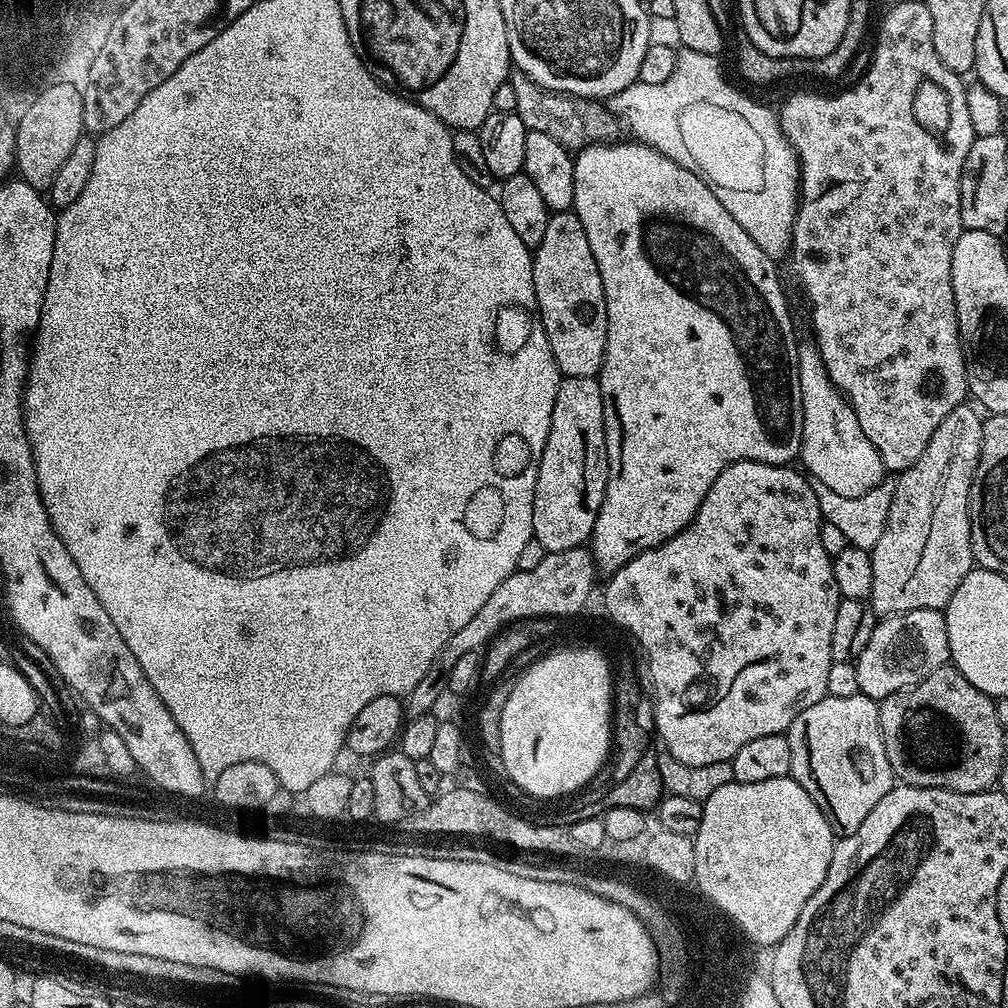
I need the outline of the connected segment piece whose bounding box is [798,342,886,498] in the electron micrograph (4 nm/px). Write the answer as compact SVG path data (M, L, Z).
M801 343L798 348L798 386L802 390L802 446L799 463L812 480L830 486L845 498L858 498L886 480L880 451L862 434L858 418L828 376L815 343Z

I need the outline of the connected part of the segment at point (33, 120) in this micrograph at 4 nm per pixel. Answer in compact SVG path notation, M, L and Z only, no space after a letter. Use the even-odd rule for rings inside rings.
M52 82L39 91L40 100L31 109L23 107L20 120L15 121L15 171L19 179L26 181L34 191L44 194L86 131L83 124L83 94L75 83Z

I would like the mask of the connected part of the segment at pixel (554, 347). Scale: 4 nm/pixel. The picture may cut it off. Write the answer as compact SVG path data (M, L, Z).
M553 212L546 222L546 235L542 242L532 252L532 277L534 278L534 294L540 311L540 321L546 330L546 338L550 342L550 350L556 359L556 365L560 367L561 377L566 376L596 376L604 361L604 347L606 346L606 334L608 333L608 315L606 314L606 294L602 290L602 274L598 274L598 262L594 262L594 254L590 250L590 241L586 238L586 230L582 230L582 222L578 222L575 212Z

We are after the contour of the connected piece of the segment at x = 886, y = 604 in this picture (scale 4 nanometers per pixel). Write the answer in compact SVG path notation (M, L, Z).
M971 403L960 404L950 410L946 418L942 418L942 426L934 430L934 438L930 438L930 442L926 442L926 450L918 454L918 462L895 477L896 489L890 504L889 518L881 538L870 549L874 566L870 603L877 617L897 616L910 610L927 608L943 610L948 607L954 590L962 586L962 578L966 578L966 574L972 571L972 523L968 513L968 499L980 461L983 429L981 413Z

